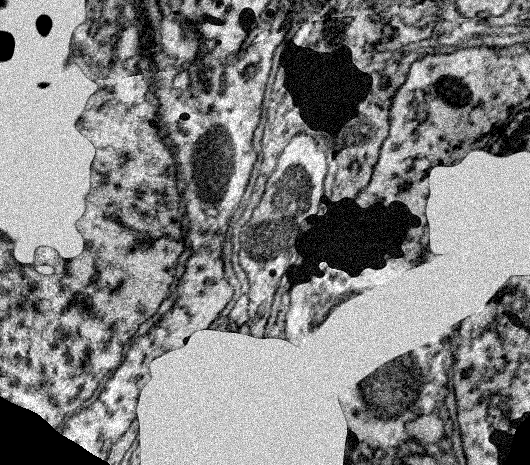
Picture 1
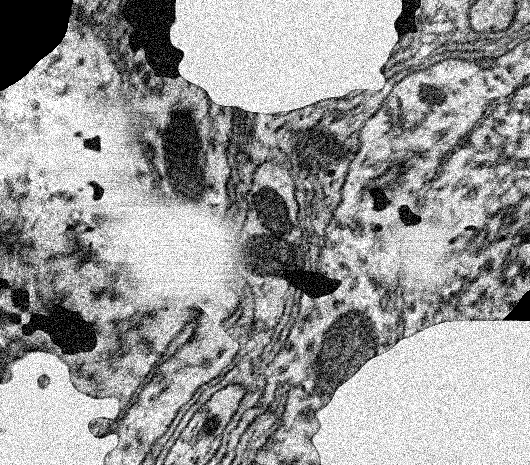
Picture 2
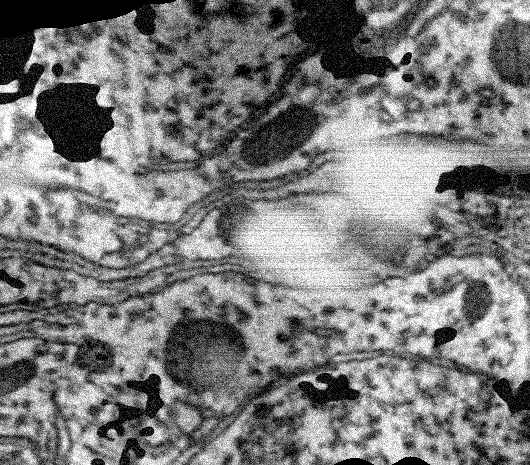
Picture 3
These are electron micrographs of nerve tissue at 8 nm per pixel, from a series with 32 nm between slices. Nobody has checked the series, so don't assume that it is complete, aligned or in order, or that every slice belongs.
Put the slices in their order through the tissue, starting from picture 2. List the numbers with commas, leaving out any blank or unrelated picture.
2, 1, 3

